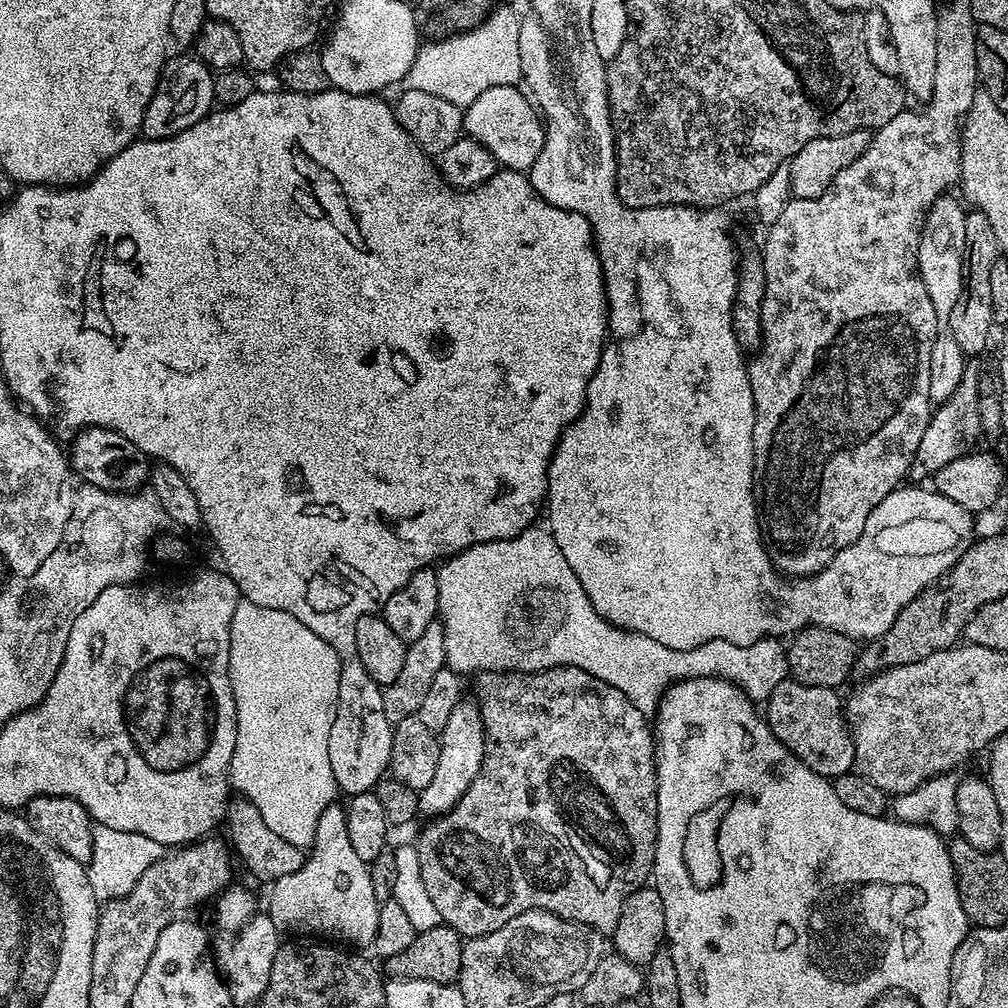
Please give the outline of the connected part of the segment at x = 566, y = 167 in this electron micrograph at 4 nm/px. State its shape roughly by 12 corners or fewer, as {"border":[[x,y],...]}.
{"border":[[547,132],[530,179],[544,200],[608,220],[613,132]]}

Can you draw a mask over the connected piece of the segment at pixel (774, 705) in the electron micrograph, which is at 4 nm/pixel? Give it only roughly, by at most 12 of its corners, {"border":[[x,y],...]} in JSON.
{"border":[[787,678],[770,730],[810,770],[853,771],[841,693]]}

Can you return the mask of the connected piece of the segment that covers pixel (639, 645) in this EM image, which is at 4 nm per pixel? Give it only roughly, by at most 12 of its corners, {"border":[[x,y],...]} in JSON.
{"border":[[545,527],[443,561],[445,667],[578,668],[645,714],[724,672],[616,628]]}

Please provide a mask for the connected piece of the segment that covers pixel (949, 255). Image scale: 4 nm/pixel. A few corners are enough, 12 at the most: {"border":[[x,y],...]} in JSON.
{"border":[[933,202],[918,244],[920,277],[946,322],[964,285],[968,212]]}

